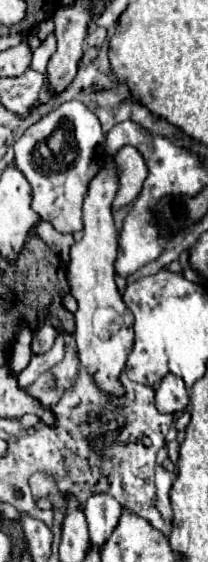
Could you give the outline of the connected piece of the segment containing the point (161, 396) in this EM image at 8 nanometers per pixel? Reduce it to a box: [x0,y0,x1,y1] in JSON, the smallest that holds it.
[156,375,188,413]

